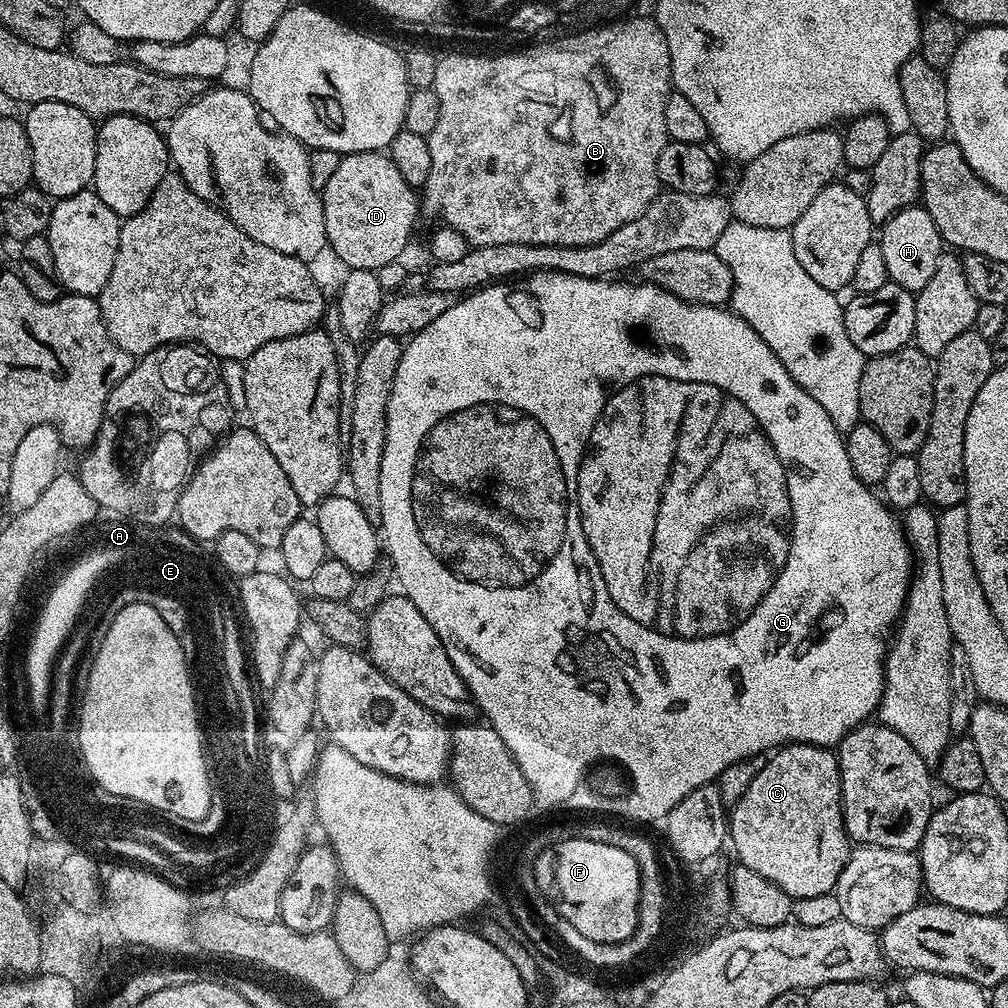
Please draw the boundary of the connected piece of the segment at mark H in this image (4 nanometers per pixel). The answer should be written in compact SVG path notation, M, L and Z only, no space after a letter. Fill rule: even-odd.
M922 206L903 208L884 221L878 232L878 243L886 258L889 281L913 294L920 292L922 286L930 282L942 255L940 232L934 226L934 218L930 218L930 214Z

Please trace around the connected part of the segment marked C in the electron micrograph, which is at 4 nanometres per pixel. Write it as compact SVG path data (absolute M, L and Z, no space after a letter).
M790 744L773 751L763 761L758 778L750 782L746 794L731 809L730 844L736 847L737 861L743 867L762 874L790 897L801 900L832 892L850 855L850 837L844 829L844 806L840 803L837 753L817 744Z

